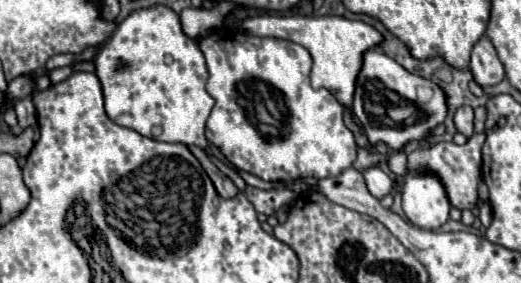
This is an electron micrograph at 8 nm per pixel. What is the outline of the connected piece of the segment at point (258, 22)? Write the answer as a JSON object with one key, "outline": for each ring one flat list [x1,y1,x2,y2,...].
{"outline":[[255,16,247,18,241,28,251,36,271,36,281,40,293,40,307,48,313,56,311,84,329,90,343,108,353,106,353,88,357,84,357,72,361,72,361,52,375,48,385,40,373,26,361,20,347,20,343,16]]}

